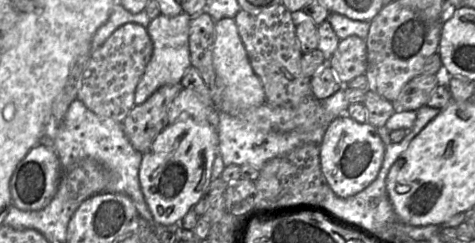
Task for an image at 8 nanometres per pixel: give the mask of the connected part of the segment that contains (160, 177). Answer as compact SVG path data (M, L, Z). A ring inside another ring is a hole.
M192 118L178 120L166 126L155 138L150 150L143 154L139 182L146 204L158 225L177 224L205 194L212 181L212 167L219 145L218 132L208 124L201 124Z

